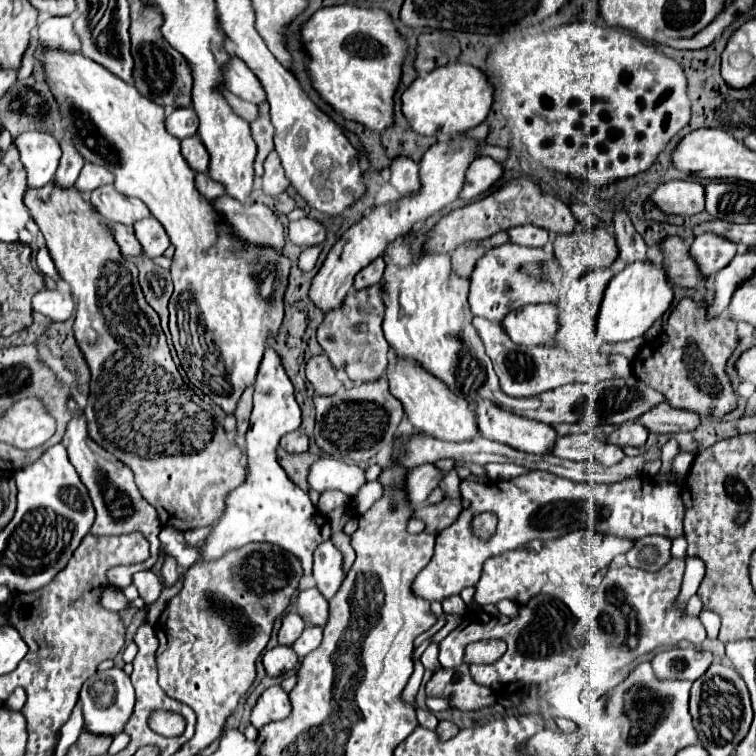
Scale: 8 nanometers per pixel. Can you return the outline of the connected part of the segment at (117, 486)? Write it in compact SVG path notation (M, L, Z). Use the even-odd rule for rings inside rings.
M76 414L76 418L70 420L66 436L62 444L68 450L70 462L76 468L78 476L82 478L84 486L88 488L88 494L92 498L92 504L96 508L96 522L92 526L92 534L128 534L128 532L140 532L148 542L150 542L150 558L142 564L132 564L132 566L116 566L108 572L108 580L112 586L124 590L126 586L132 584L132 574L140 570L150 570L156 564L158 558L158 532L160 532L160 522L154 506L150 506L142 494L138 492L134 484L134 474L130 466L122 464L116 456L100 448L86 432L86 418L84 414Z

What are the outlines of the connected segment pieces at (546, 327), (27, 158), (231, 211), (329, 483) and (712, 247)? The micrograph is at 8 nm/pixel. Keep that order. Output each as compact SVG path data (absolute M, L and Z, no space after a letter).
M530 304L516 312L510 312L502 320L502 326L518 344L552 344L560 328L558 308L554 304Z
M26 132L14 140L14 146L20 150L30 188L40 188L54 178L60 160L60 146L52 134Z
M224 194L222 198L214 200L214 206L228 220L234 234L240 236L246 244L272 248L284 246L284 226L266 204L242 204Z
M324 456L312 464L308 474L308 482L314 490L340 490L348 496L354 496L358 488L366 482L364 470L356 464L346 464L342 460Z
M702 234L692 242L692 256L698 260L704 276L718 274L730 260L736 256L738 246L728 242L728 238L720 238L718 234Z

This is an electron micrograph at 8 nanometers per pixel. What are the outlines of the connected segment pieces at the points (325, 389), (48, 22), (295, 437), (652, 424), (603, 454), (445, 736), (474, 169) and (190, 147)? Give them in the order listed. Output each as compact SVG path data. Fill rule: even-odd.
M314 356L306 364L306 378L312 382L318 396L336 394L342 382L336 378L336 370L326 356Z
M72 16L44 18L38 26L40 46L46 50L62 50L68 54L80 52L80 38L72 28Z
M296 430L296 432L292 432L292 434L286 434L286 436L280 440L280 446L282 446L286 452L304 452L304 450L308 450L310 440L308 440L308 436L306 436L304 432Z
M660 404L656 406L656 410L652 408L652 412L642 414L638 422L648 426L648 430L656 434L678 434L678 432L694 432L702 424L702 418L694 412L676 410L670 404Z
M606 444L606 446L602 446L598 460L600 460L604 466L614 466L614 464L618 464L622 458L624 458L624 452L622 452L618 446Z
M441 721L438 724L437 733L440 740L449 740L459 732L459 728L450 721Z
M490 156L476 158L466 172L466 184L460 192L460 198L470 202L472 198L476 198L476 196L484 194L488 188L492 188L502 178L502 174L504 174L502 164L498 164Z
M196 134L182 140L182 156L196 172L208 170L208 152Z

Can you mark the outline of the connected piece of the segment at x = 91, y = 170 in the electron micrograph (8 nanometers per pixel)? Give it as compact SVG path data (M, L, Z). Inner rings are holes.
M86 162L78 180L76 180L76 188L84 194L90 194L92 190L96 190L98 186L104 186L104 184L112 184L114 178L112 178L112 172L104 166L96 166L92 162Z

